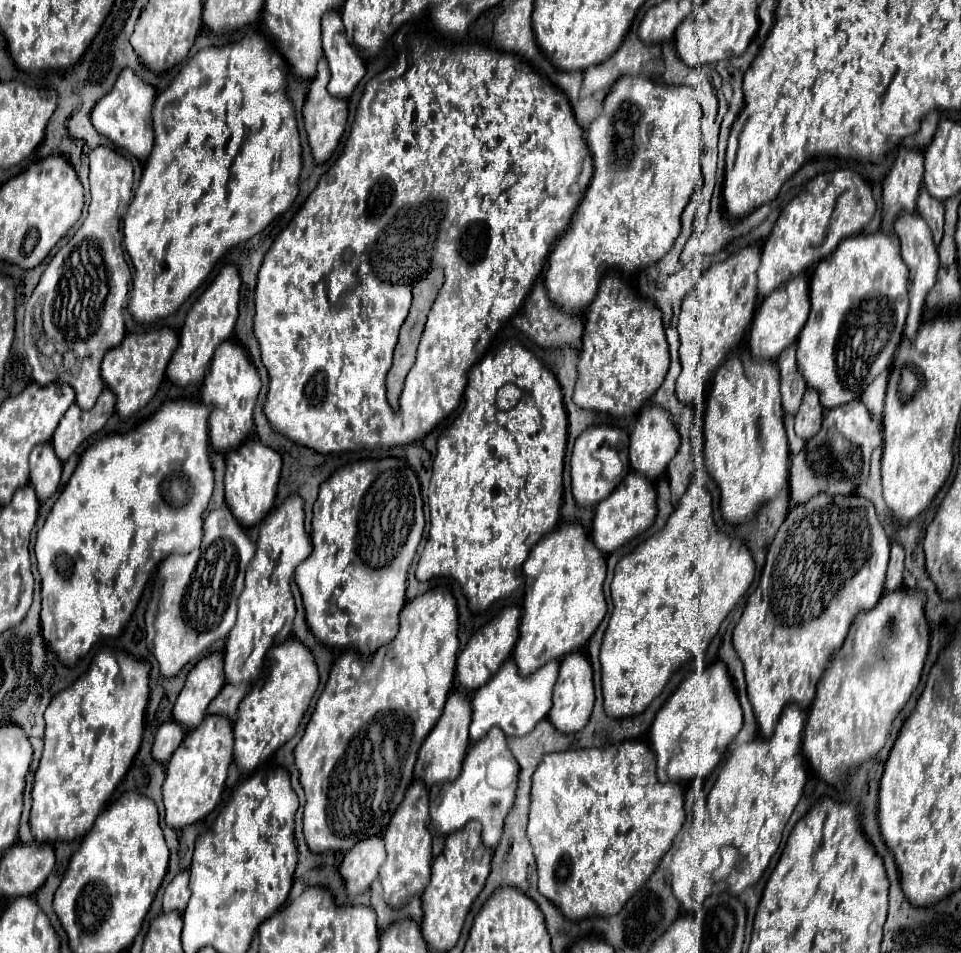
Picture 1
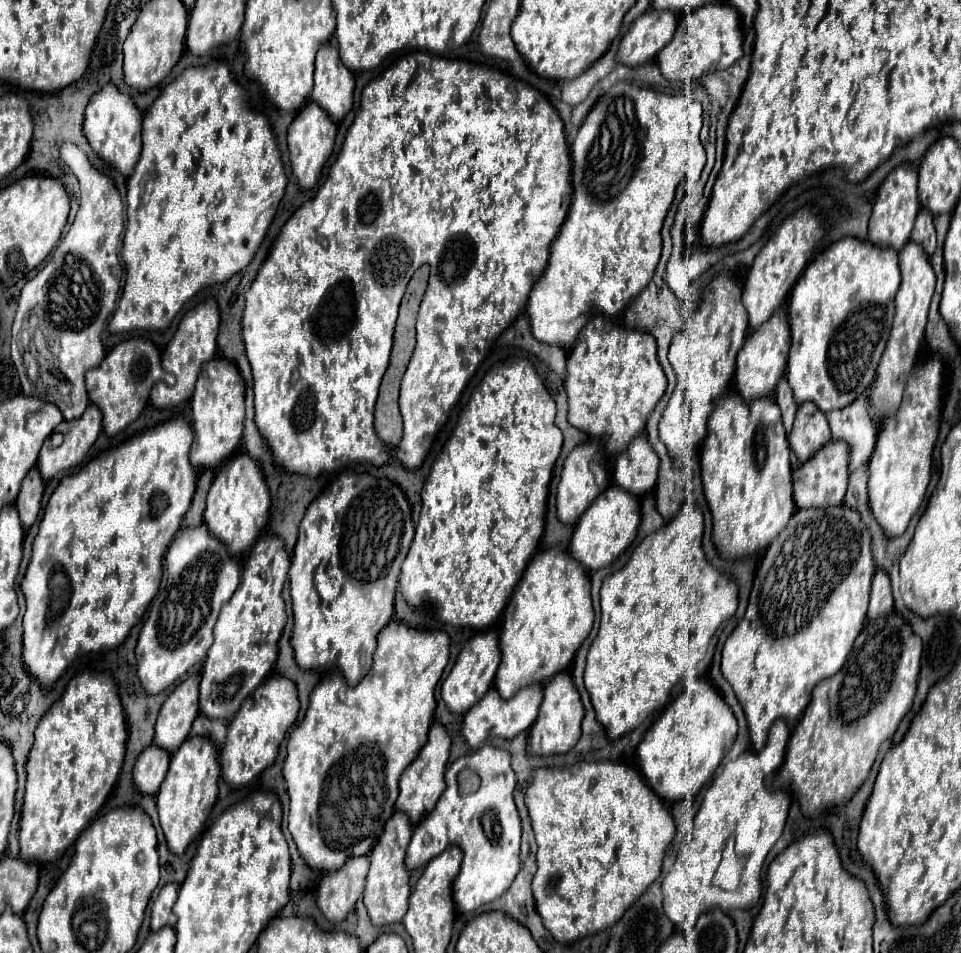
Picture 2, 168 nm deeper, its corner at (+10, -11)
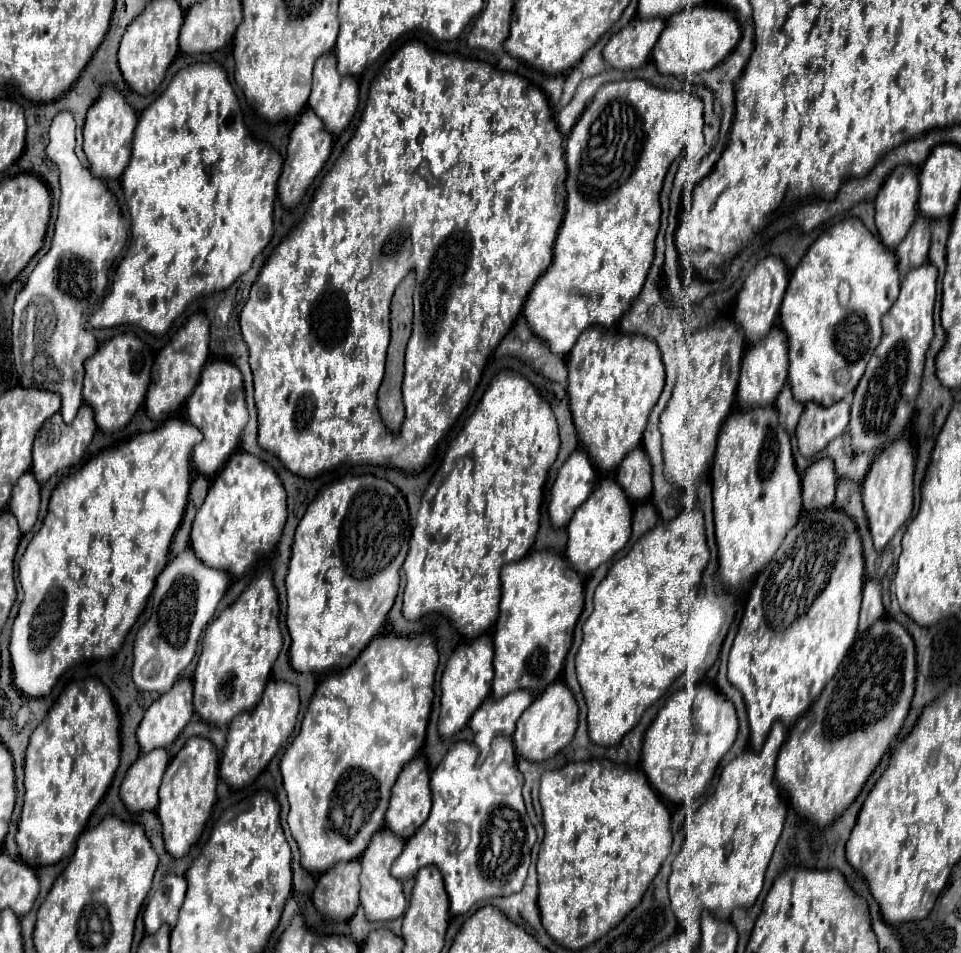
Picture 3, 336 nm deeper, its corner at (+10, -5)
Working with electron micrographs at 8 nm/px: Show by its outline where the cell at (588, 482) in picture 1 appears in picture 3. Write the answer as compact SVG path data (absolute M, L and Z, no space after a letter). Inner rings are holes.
M575 450L559 468L557 480L551 486L549 496L549 520L553 528L563 528L573 512L587 500L593 490L597 472L583 450Z

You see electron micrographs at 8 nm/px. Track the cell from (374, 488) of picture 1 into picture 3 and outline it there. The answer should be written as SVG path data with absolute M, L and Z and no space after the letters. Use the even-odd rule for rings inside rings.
M371 474L347 476L331 488L321 490L321 494L307 506L301 518L293 556L287 574L287 628L291 634L291 666L297 672L323 672L329 668L347 668L365 650L365 646L381 634L387 614L395 602L401 566L409 552L411 538L411 518L405 496L383 478Z

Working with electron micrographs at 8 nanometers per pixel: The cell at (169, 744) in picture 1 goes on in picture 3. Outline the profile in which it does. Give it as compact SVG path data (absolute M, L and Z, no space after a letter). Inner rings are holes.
M155 748L153 752L139 756L131 764L119 790L119 796L127 806L127 810L153 812L157 808L157 802L159 802L157 790L167 770L167 764L169 764L169 754L165 748Z

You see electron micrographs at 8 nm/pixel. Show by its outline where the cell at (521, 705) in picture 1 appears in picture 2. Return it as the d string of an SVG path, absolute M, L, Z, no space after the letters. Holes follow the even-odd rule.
M531 684L521 688L513 698L503 700L497 692L497 688L491 688L485 698L481 698L481 702L477 702L465 716L463 716L463 736L467 740L467 744L471 748L479 748L481 742L485 740L485 736L495 734L501 738L515 738L521 732L527 732L533 722L537 720L539 714L539 706L543 700L543 688L541 684Z

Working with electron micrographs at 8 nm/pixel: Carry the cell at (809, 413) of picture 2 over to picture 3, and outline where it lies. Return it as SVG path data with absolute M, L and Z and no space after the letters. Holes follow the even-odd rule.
M849 400L831 406L807 404L797 424L797 444L803 456L819 454L833 438L841 436L849 424Z

